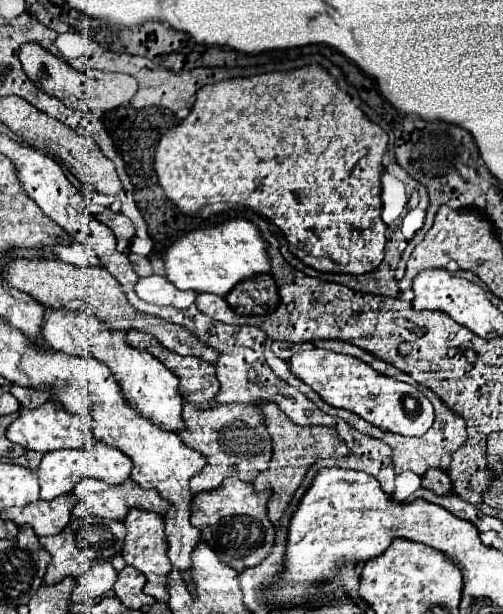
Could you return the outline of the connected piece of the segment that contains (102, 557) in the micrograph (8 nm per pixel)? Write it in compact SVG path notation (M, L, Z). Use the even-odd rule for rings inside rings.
M71 517L69 525L59 533L51 537L41 537L41 545L53 555L47 573L45 573L45 585L55 585L63 577L79 577L87 573L95 563L107 561L115 555L121 555L125 539L125 525L121 521L113 519L101 519L101 517Z

